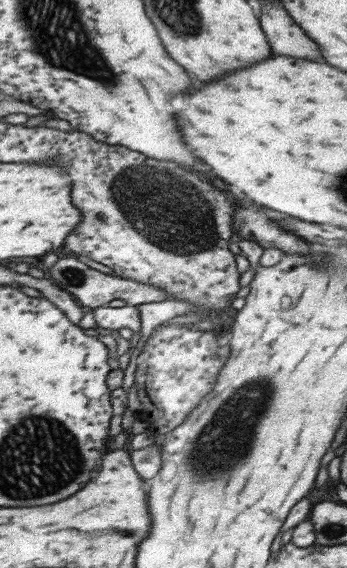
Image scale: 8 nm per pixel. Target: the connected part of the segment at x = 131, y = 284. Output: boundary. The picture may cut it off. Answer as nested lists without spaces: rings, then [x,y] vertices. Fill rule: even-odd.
[[[70,257],[70,259],[60,259],[54,267],[52,267],[52,279],[56,281],[57,285],[60,285],[62,289],[73,294],[76,300],[87,310],[92,310],[108,305],[115,299],[124,299],[130,305],[142,305],[143,303],[158,303],[172,299],[169,297],[169,293],[157,285],[151,285],[151,283],[140,283],[135,279],[126,279],[125,277],[108,275],[88,267],[86,263]]]

